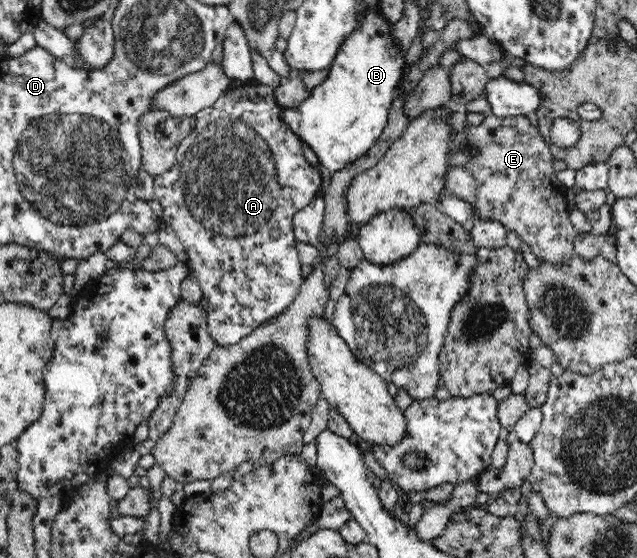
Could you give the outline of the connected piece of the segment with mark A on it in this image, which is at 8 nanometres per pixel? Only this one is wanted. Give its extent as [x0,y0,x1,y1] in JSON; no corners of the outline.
[154,81,321,346]

